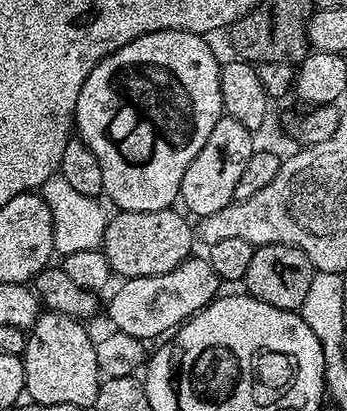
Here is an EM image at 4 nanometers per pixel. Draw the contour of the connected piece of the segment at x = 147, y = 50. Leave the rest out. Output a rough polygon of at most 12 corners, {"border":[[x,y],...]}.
{"border":[[200,33],[96,67],[74,127],[119,210],[171,208],[223,116]]}

